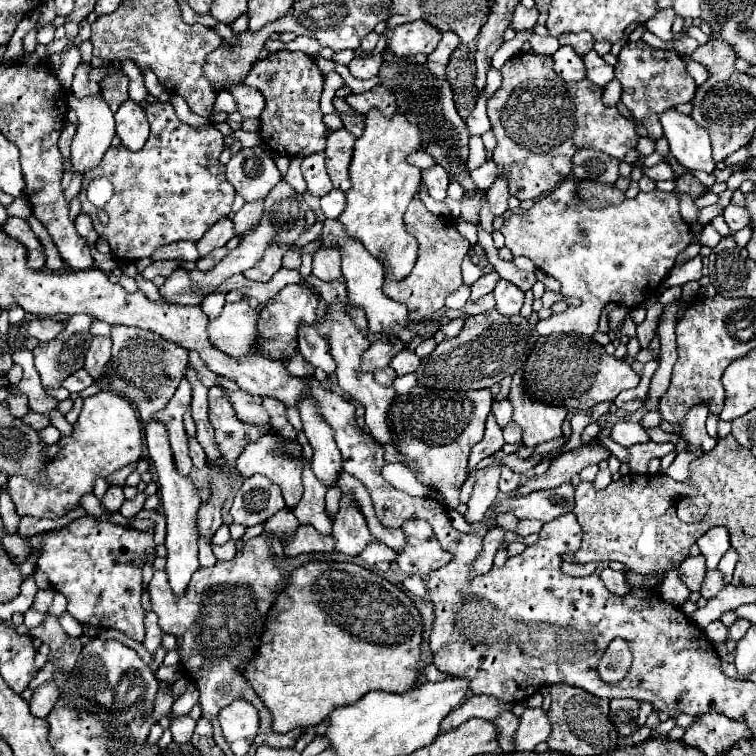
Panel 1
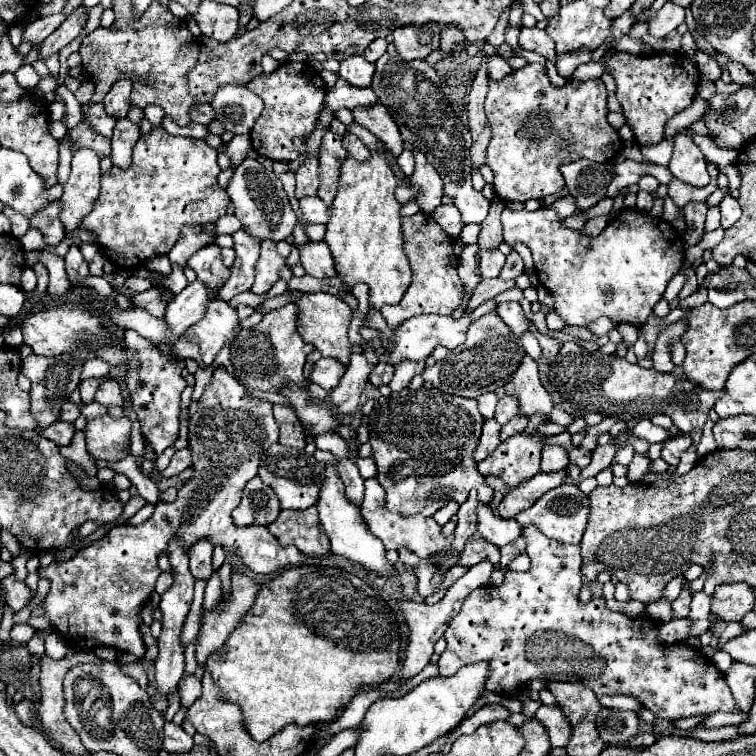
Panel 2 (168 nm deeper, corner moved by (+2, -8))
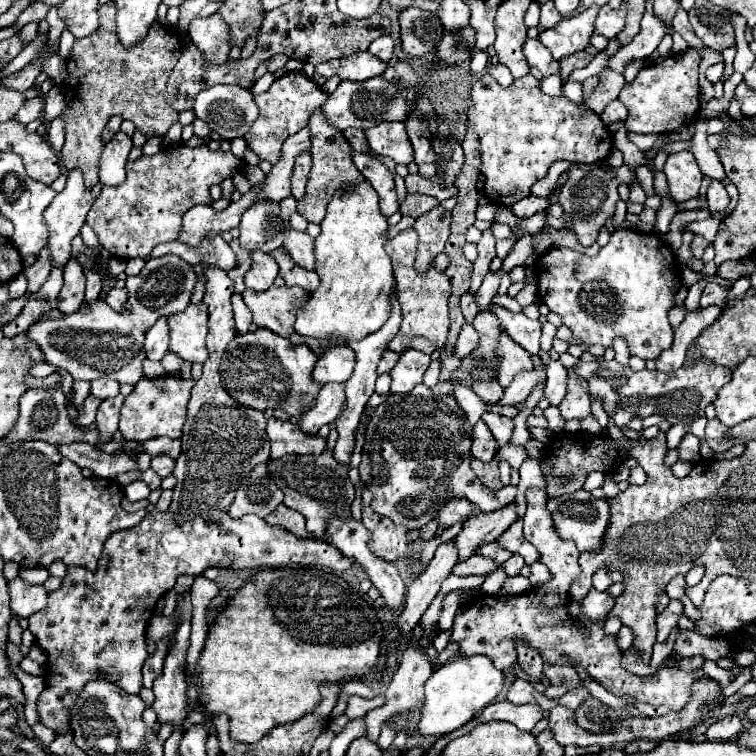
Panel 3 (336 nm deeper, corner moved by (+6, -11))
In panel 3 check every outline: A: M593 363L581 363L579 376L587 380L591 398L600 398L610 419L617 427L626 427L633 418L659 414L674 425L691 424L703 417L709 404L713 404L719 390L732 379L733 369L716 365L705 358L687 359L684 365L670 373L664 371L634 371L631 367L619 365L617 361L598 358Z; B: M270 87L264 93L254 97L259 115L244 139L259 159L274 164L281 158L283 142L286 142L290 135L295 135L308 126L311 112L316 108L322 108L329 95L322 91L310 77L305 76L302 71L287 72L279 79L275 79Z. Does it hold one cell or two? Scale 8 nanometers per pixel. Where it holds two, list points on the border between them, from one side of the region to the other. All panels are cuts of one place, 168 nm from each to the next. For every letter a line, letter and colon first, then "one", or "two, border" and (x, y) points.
A: one
B: one

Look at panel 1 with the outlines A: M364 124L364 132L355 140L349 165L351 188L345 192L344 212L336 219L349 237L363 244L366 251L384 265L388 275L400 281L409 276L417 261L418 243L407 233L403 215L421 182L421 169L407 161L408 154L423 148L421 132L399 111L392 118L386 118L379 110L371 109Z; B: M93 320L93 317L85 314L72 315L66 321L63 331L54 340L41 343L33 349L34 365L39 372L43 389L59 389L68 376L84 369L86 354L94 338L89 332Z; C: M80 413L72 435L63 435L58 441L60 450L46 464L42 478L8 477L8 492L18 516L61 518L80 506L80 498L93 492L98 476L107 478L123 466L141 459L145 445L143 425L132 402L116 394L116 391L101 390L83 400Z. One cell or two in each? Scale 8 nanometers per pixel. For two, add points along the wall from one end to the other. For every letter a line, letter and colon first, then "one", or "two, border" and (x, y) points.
A: one
B: one
C: one

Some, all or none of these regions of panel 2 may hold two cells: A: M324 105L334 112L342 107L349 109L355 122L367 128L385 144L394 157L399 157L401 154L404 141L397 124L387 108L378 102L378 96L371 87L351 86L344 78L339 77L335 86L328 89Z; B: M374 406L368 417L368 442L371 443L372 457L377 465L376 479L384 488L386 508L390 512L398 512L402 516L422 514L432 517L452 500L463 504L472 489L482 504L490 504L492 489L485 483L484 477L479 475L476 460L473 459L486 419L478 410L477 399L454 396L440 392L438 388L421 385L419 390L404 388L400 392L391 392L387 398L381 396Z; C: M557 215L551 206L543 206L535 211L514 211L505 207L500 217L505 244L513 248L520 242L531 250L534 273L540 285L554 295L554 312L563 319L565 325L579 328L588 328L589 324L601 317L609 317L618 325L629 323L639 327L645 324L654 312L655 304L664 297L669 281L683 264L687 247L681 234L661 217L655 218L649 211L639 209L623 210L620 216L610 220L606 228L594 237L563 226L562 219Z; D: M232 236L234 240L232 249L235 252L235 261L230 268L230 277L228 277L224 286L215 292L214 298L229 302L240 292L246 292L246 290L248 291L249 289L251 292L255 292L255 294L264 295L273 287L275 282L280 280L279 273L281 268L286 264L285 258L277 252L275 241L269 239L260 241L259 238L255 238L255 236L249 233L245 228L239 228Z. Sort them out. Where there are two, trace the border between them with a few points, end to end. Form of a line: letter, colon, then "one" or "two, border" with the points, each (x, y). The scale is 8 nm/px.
A: two, border (377, 100), (375, 103), (355, 107), (352, 111)
B: one
C: one
D: two, border (260, 241), (258, 257), (253, 267), (254, 274), (250, 289)

